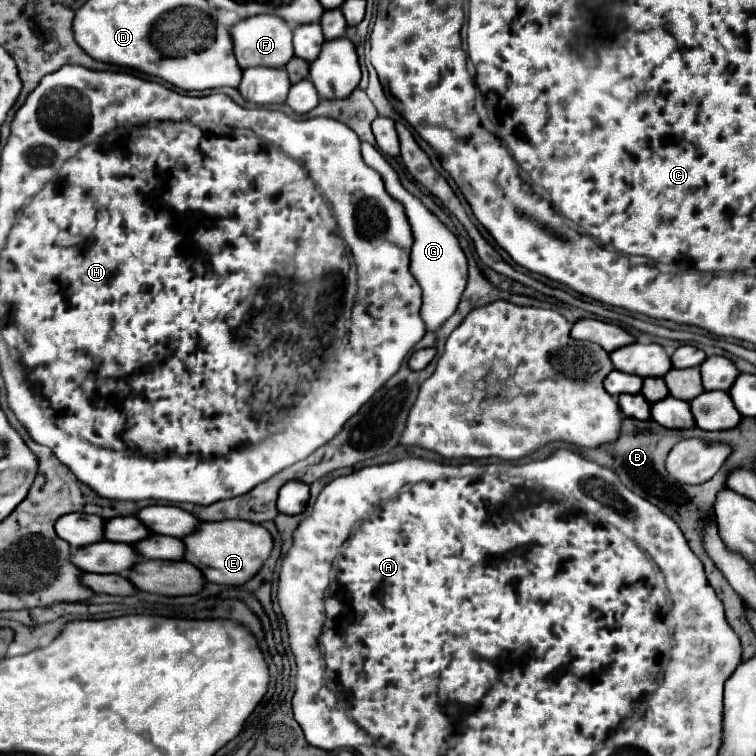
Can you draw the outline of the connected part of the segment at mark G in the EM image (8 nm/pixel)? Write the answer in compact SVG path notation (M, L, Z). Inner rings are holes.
M369 142L361 144L361 152L363 152L363 160L367 166L371 166L373 170L377 170L385 182L385 190L403 204L411 230L413 230L413 248L411 248L411 272L417 278L421 290L423 290L423 306L421 306L421 318L425 322L427 332L437 332L443 322L447 318L453 316L453 312L457 310L457 304L461 300L461 294L465 290L467 284L467 258L459 246L459 240L449 232L449 228L437 218L433 216L423 204L421 200L417 200L413 194L409 194L401 182L397 172L389 166L389 162L381 156L381 152L371 146Z

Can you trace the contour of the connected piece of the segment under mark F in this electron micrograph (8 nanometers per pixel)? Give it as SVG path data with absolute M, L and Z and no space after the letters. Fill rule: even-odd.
M261 14L255 18L245 18L237 22L231 28L231 36L235 42L235 56L239 66L251 68L251 66L267 66L267 68L283 68L293 58L293 30L289 28L283 18L275 18L273 14Z

